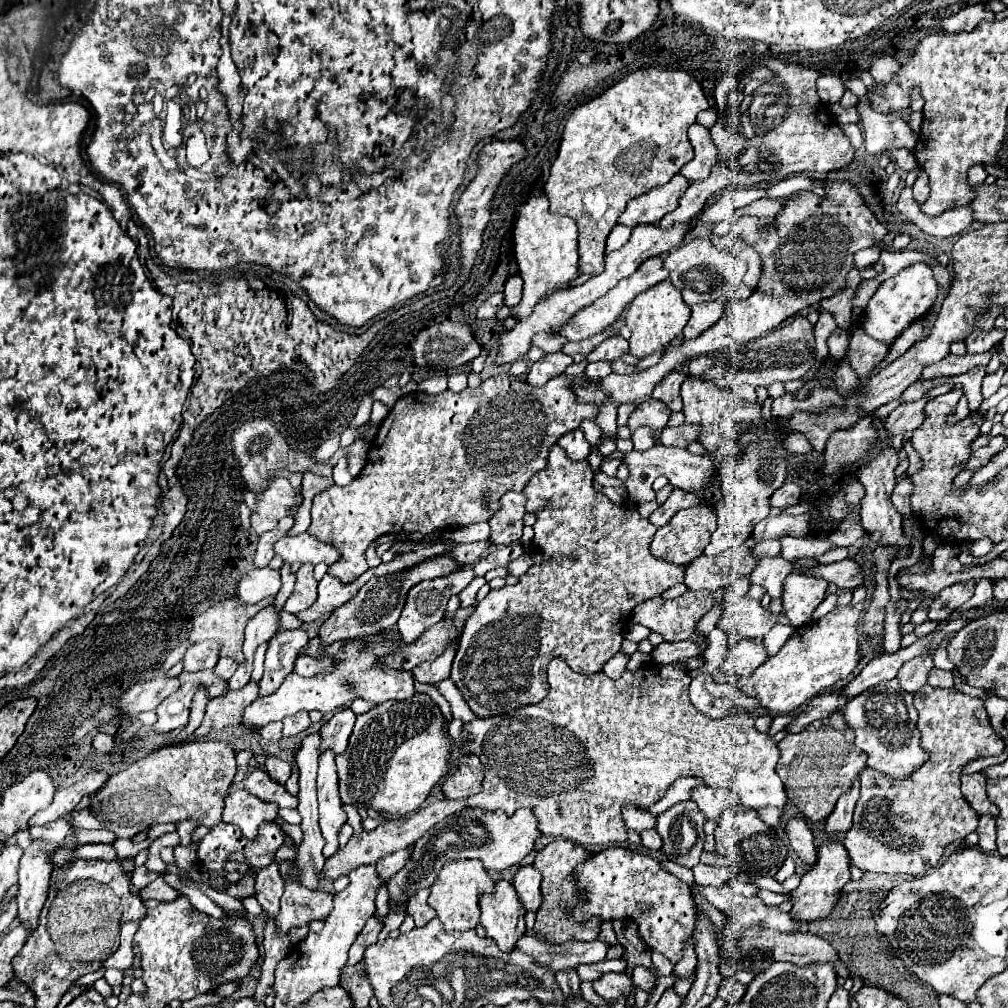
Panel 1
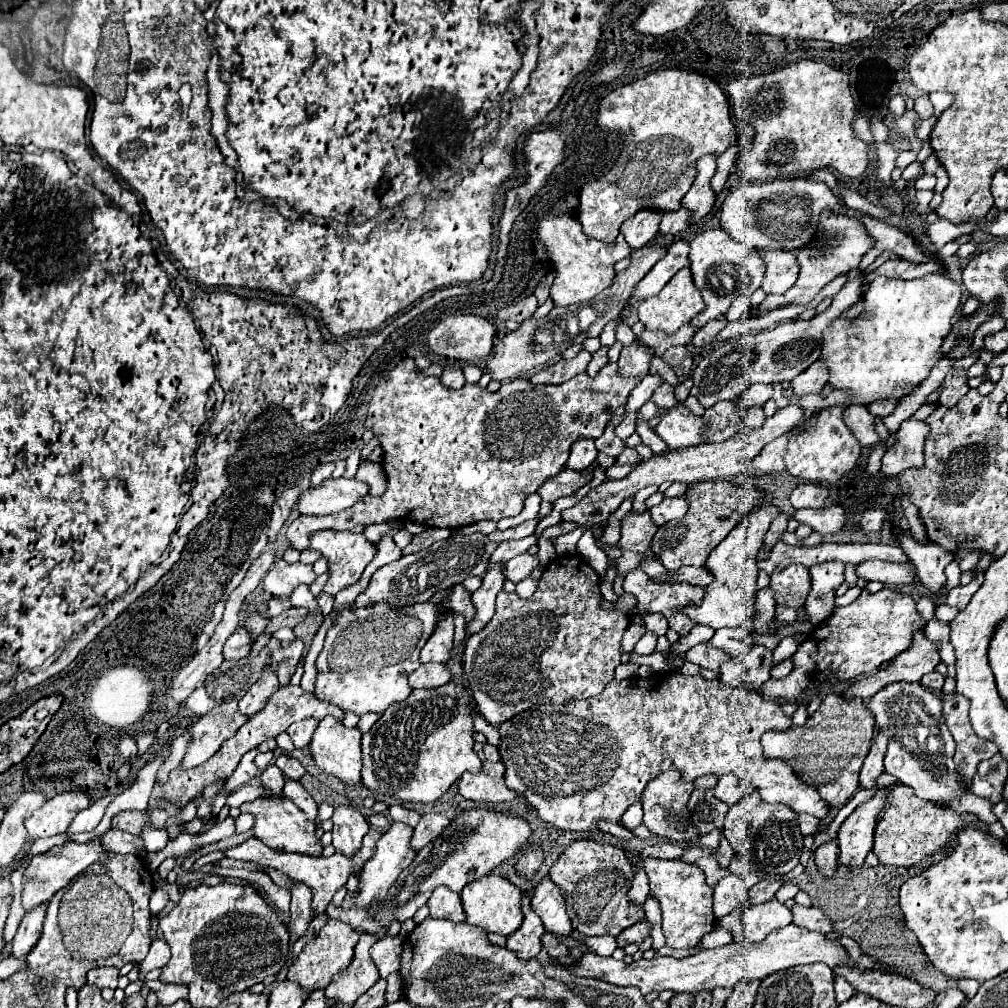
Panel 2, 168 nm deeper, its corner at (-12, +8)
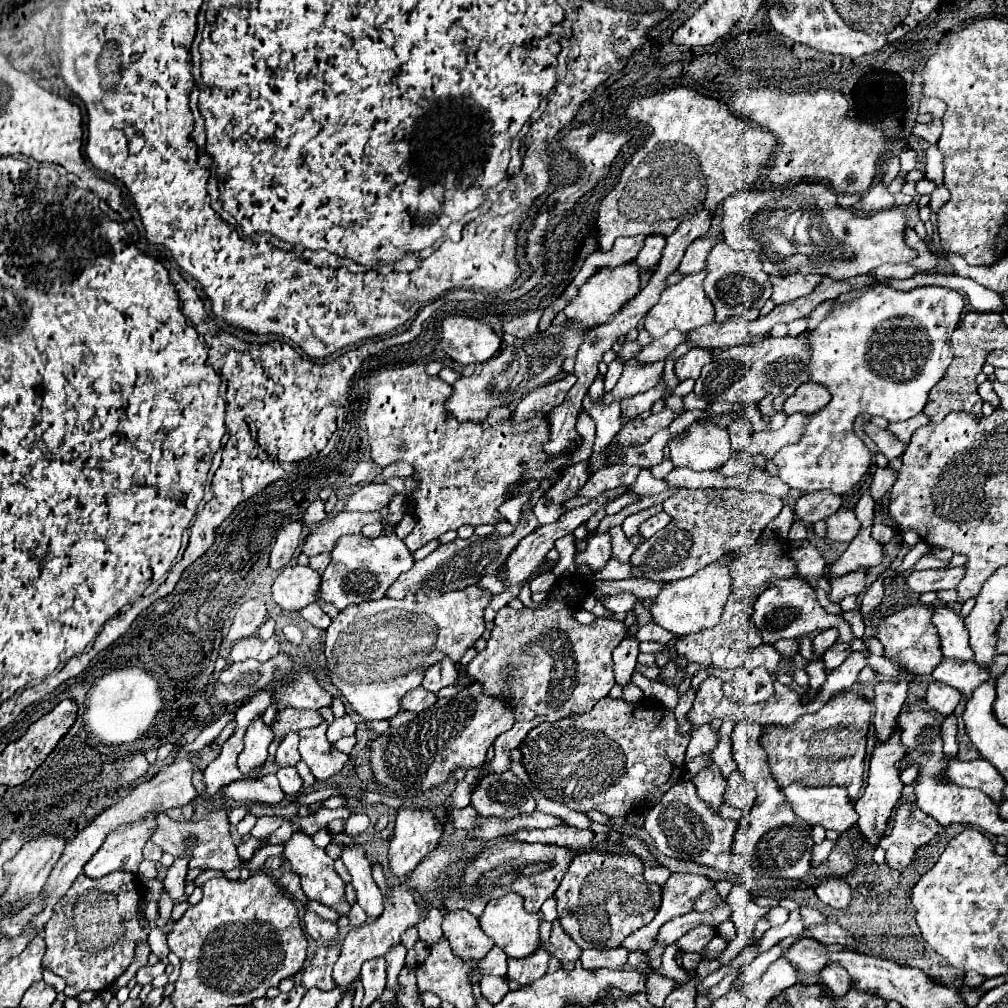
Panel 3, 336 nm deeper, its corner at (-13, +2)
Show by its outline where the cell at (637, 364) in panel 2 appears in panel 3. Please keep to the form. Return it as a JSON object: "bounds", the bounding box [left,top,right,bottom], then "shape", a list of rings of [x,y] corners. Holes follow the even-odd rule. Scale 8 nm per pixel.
{"bounds":[636,330,686,362],"shape":[[[670,330],[664,338],[650,342],[648,346],[644,346],[638,354],[636,360],[638,362],[656,362],[656,360],[666,360],[668,354],[686,340],[686,332],[680,330]]]}

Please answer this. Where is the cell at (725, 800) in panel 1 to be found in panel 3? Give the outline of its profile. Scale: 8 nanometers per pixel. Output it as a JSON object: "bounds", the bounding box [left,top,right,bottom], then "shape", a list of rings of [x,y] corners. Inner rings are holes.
{"bounds":[724,770,756,816],"shape":[[[738,770],[732,772],[726,780],[728,780],[728,790],[726,790],[724,802],[740,808],[742,814],[746,816],[750,812],[750,808],[754,806],[754,800],[756,800],[754,784],[744,774],[740,774]]]}

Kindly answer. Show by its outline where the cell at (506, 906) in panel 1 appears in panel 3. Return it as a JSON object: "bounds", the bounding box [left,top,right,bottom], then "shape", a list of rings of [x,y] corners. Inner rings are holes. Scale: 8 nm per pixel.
{"bounds":[508,948,550,986],"shape":[[[544,948],[536,950],[536,954],[532,954],[532,958],[524,958],[524,960],[508,958],[508,978],[516,980],[522,986],[530,986],[534,980],[538,980],[546,974],[548,960],[550,960],[550,956]]]}

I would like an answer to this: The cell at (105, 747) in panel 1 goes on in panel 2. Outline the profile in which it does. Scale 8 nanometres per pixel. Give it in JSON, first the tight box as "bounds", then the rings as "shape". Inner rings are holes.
{"bounds":[117,736,137,758],"shape":[[[123,736],[123,738],[119,738],[119,742],[117,742],[117,750],[119,750],[119,754],[123,754],[125,758],[131,758],[131,756],[135,756],[135,752],[137,752],[137,744],[135,744],[135,740],[133,740],[131,736]]]}

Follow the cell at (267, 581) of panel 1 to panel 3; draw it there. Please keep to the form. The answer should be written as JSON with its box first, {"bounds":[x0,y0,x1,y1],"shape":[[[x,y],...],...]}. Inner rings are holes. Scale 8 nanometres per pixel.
{"bounds":[272,566,320,610],"shape":[[[286,566],[274,586],[272,596],[284,610],[302,610],[316,602],[320,590],[320,574],[310,566]]]}

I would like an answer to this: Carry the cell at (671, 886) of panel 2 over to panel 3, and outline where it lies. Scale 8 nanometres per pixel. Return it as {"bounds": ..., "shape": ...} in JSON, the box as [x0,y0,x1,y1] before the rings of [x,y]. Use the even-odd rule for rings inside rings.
{"bounds":[678,926,716,952],"shape":[[[696,926],[690,932],[686,932],[680,940],[678,946],[686,952],[702,952],[702,948],[716,936],[716,930],[710,926]]]}

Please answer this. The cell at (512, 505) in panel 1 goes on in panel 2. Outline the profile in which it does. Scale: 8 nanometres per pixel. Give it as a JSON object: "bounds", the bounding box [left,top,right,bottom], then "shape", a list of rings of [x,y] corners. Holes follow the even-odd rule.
{"bounds":[539,470,589,502],"shape":[[[561,470],[557,476],[553,478],[547,478],[539,488],[547,488],[543,490],[543,502],[555,502],[557,498],[561,496],[571,496],[577,488],[585,486],[589,482],[589,478],[581,476],[579,472],[573,472],[573,470]],[[555,488],[555,490],[551,490]]]}

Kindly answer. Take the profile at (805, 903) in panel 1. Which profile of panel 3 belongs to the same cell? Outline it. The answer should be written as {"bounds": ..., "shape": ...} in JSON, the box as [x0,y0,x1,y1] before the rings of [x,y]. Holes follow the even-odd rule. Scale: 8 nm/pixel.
{"bounds":[856,728,908,846],"shape":[[[894,728],[892,736],[888,742],[884,744],[876,744],[874,746],[874,752],[872,752],[872,758],[870,758],[870,772],[868,772],[868,786],[864,788],[860,800],[856,800],[856,812],[858,812],[858,828],[860,832],[864,834],[864,838],[868,840],[870,846],[876,846],[878,840],[884,836],[886,832],[886,824],[890,820],[890,814],[892,814],[892,808],[896,806],[896,802],[900,800],[902,796],[902,780],[900,780],[900,772],[898,770],[898,762],[908,754],[908,750],[900,744],[900,730]]]}

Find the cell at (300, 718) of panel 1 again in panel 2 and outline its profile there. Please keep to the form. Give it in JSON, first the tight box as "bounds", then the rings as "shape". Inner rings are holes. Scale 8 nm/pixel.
{"bounds":[287,718,319,748],"shape":[[[303,718],[301,722],[291,724],[291,726],[287,728],[287,734],[291,736],[295,748],[303,748],[303,746],[307,746],[307,744],[311,742],[311,736],[313,736],[317,724],[319,724],[317,718]]]}

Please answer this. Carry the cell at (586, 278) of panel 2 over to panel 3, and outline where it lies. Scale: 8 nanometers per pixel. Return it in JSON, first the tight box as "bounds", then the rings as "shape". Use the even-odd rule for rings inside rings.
{"bounds":[566,262,640,328],"shape":[[[632,262],[616,268],[616,270],[600,270],[598,274],[592,276],[592,280],[588,280],[582,288],[576,300],[572,300],[566,306],[566,316],[580,322],[586,328],[594,328],[600,326],[604,322],[608,322],[608,318],[612,314],[616,314],[628,300],[632,300],[636,294],[640,292],[640,276],[636,266],[632,266]]]}

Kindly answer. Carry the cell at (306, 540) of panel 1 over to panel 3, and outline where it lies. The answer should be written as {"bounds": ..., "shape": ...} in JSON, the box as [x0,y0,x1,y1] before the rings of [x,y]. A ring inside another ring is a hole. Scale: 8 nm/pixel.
{"bounds":[322,534,414,610],"shape":[[[362,534],[344,536],[332,550],[332,560],[322,574],[322,598],[326,602],[332,602],[338,610],[344,610],[350,604],[360,604],[364,600],[384,598],[386,590],[402,572],[410,570],[412,564],[414,558],[410,550],[396,534],[382,534],[374,540]]]}

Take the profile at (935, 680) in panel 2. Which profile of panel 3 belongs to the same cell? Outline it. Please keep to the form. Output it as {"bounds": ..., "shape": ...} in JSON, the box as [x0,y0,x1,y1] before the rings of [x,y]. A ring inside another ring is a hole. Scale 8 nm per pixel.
{"bounds":[926,682,962,716],"shape":[[[932,682],[928,686],[928,694],[926,694],[926,702],[942,716],[948,716],[954,712],[954,708],[958,706],[962,694],[952,688],[952,686],[944,686],[942,682]]]}

